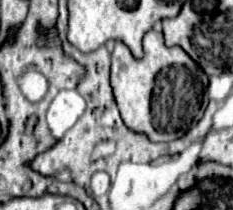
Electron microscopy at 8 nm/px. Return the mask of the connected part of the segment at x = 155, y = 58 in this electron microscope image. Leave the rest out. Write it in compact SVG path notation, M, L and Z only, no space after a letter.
M155 24L143 38L143 50L145 50L145 56L141 60L135 60L131 50L121 42L117 40L115 42L115 48L113 48L113 54L111 54L111 88L113 88L113 96L117 100L117 106L121 110L121 118L123 122L137 130L137 132L145 132L153 142L163 142L167 140L163 136L163 132L157 132L151 124L151 108L149 108L149 102L151 102L151 92L153 92L153 80L157 76L157 72L165 66L171 66L171 64L181 64L185 68L191 70L191 74L205 74L201 72L201 68L197 68L197 64L177 46L169 48L163 44L163 36L161 36L161 26Z

